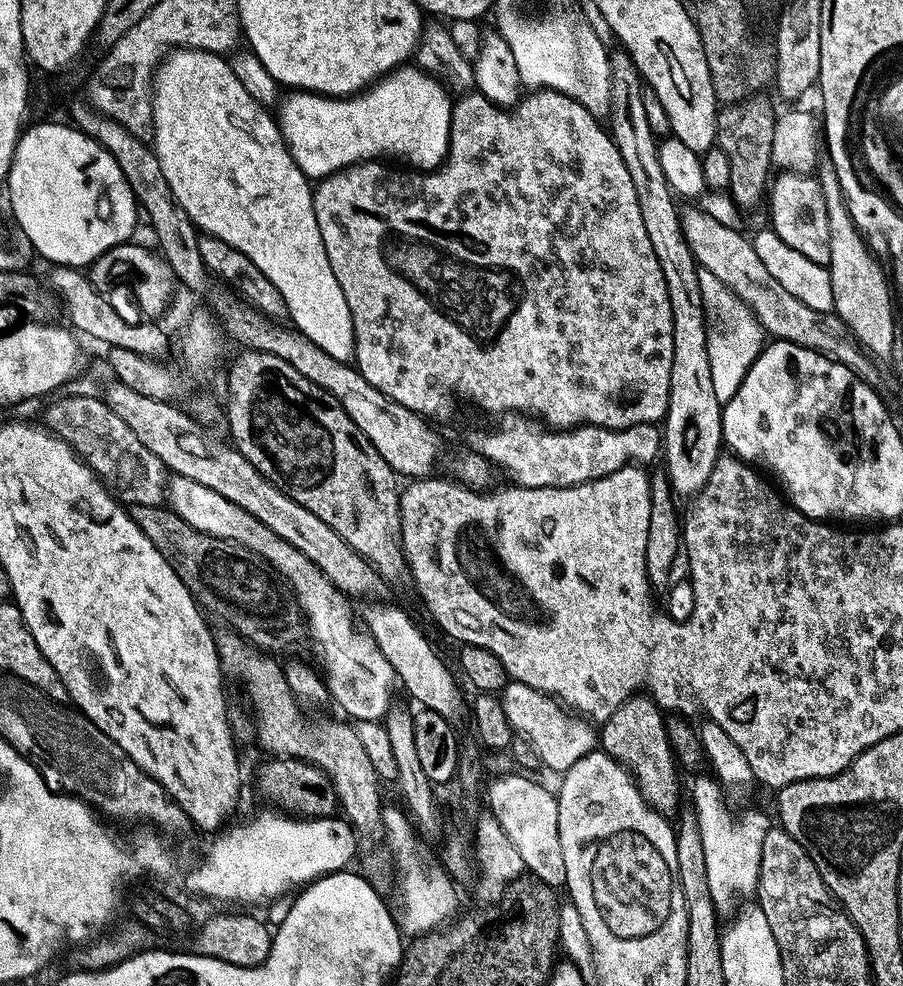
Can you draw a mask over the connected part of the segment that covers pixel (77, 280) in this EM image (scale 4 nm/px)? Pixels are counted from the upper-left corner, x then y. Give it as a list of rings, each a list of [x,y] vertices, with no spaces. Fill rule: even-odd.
[[[57,267],[56,276],[52,282],[53,291],[59,296],[61,303],[66,306],[72,325],[80,334],[106,344],[108,348],[130,350],[136,356],[148,359],[165,359],[170,350],[167,334],[160,328],[161,325],[152,322],[140,322],[140,325],[130,324],[107,301],[103,293],[97,291],[91,279],[79,269]]]

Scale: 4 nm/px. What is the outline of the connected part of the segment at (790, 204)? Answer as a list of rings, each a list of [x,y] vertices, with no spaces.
[[[784,174],[781,176],[781,180],[777,182],[776,186],[773,185],[770,192],[770,200],[772,196],[771,231],[776,232],[778,238],[782,238],[782,242],[786,246],[790,246],[790,250],[798,250],[798,254],[810,258],[810,262],[828,268],[830,265],[830,226],[828,225],[828,217],[824,206],[824,191],[819,179],[812,174]]]

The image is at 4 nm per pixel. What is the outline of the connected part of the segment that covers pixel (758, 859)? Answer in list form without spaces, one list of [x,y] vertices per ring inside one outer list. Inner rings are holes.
[[[700,777],[692,788],[694,811],[702,830],[702,846],[706,846],[706,874],[710,894],[717,909],[727,914],[740,896],[756,896],[762,870],[762,842],[766,838],[770,821],[760,812],[752,812],[735,820],[726,801],[720,797],[721,785],[713,777]]]

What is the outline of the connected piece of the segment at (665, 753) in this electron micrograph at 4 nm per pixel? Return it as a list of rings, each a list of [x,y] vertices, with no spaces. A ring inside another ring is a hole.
[[[651,695],[631,696],[602,725],[602,731],[599,733],[599,747],[607,756],[614,758],[622,767],[631,772],[642,798],[646,798],[646,802],[655,812],[672,818],[681,811],[681,771],[678,769],[677,758],[672,751],[671,740],[668,737],[666,716],[660,713],[659,707],[661,708],[661,705]]]

